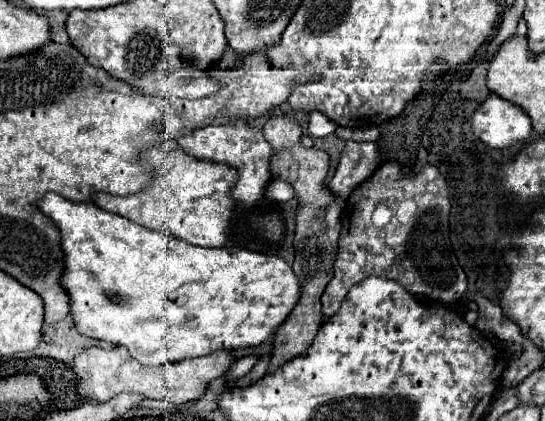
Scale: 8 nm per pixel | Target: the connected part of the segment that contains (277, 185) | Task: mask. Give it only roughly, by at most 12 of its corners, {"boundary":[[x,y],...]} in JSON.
{"boundary":[[273,180],[265,196],[275,202],[293,200],[291,184]]}

